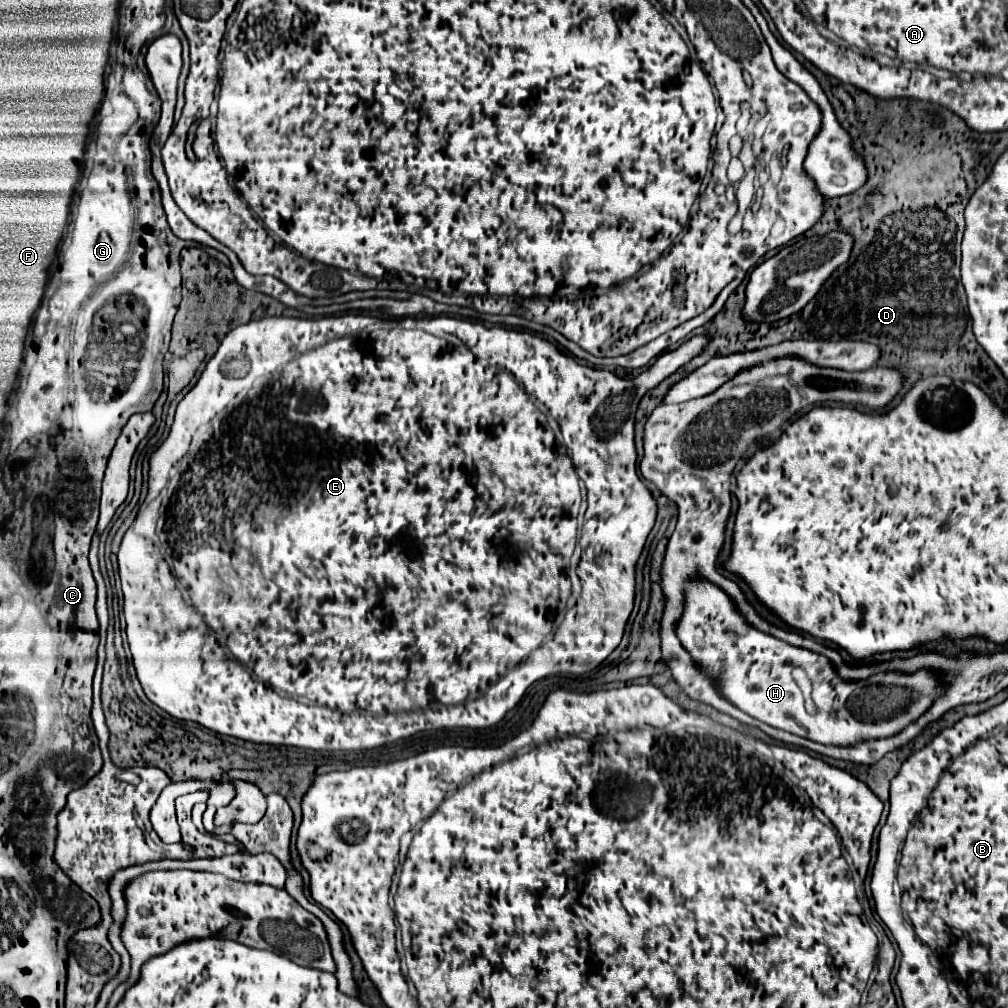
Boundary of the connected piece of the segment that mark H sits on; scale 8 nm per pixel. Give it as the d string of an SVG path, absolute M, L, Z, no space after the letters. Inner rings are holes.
M702 579L686 583L686 609L678 623L678 637L696 663L718 681L724 697L736 707L772 727L824 745L854 745L866 739L890 737L916 721L940 693L938 677L926 669L912 675L890 671L874 675L868 681L846 683L824 655L792 647L750 627L738 615L728 595ZM794 669L806 671L812 683L808 697L800 691ZM808 701L814 705L814 711L808 709Z

